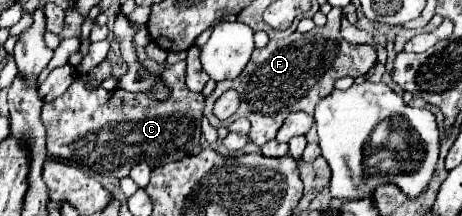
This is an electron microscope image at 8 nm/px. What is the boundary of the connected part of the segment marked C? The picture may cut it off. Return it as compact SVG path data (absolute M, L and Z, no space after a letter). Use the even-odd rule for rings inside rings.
M177 62L163 72L163 84L173 90L167 102L155 102L147 94L117 90L87 90L77 78L63 96L43 106L41 118L47 128L47 152L73 166L87 166L101 176L125 178L131 166L147 162L151 168L181 160L191 154L201 138L201 116L205 96L187 90L185 62Z

